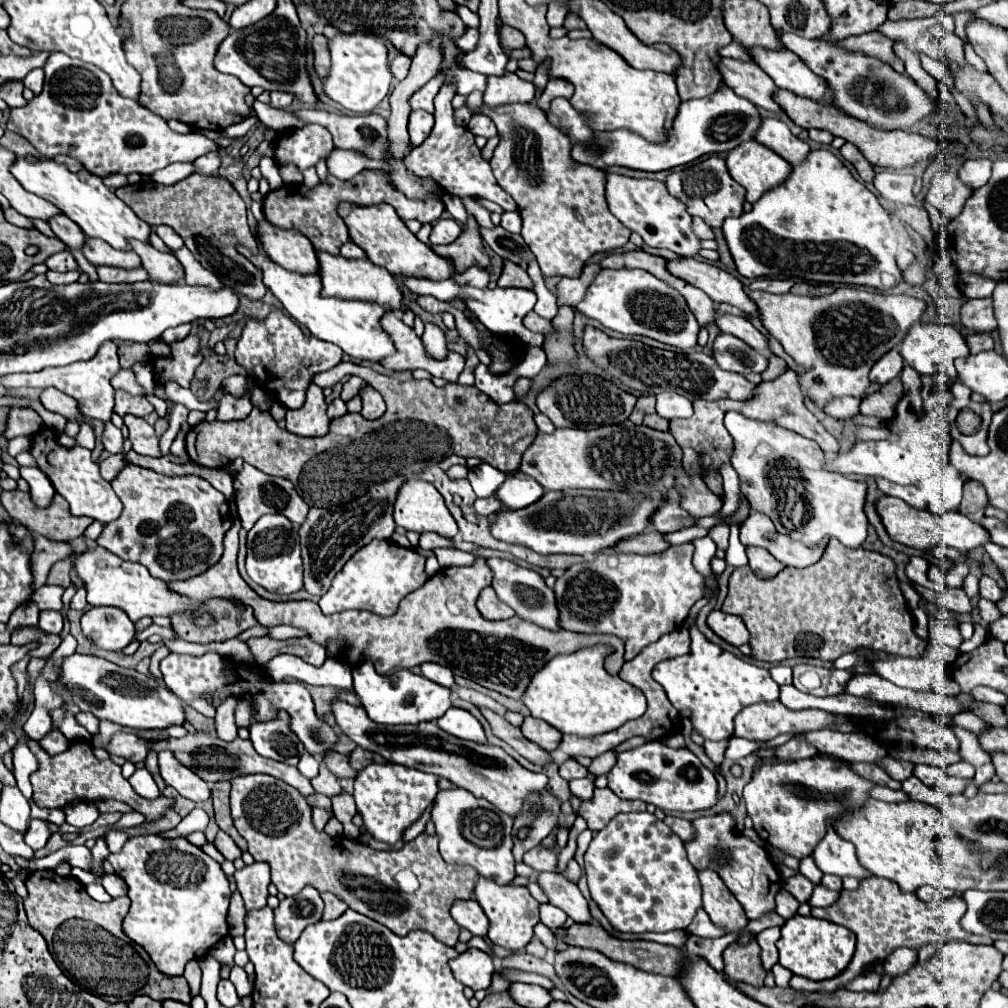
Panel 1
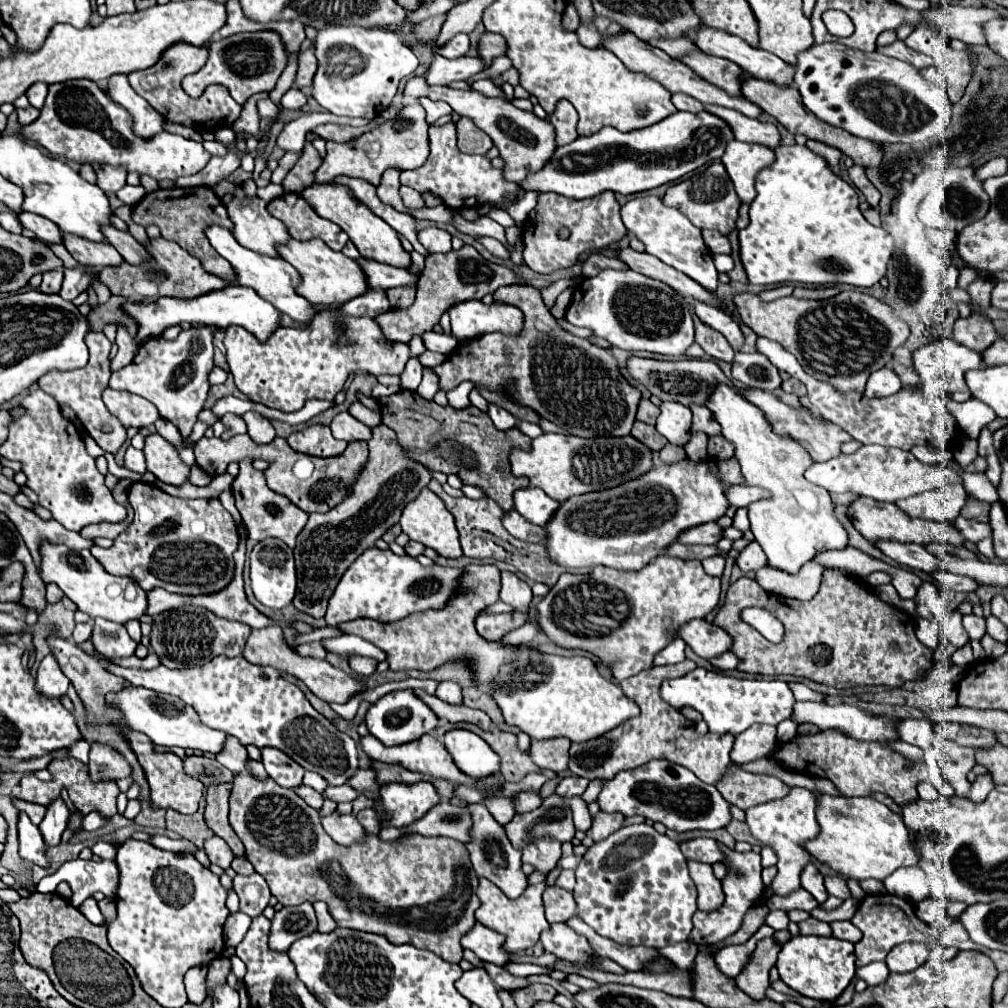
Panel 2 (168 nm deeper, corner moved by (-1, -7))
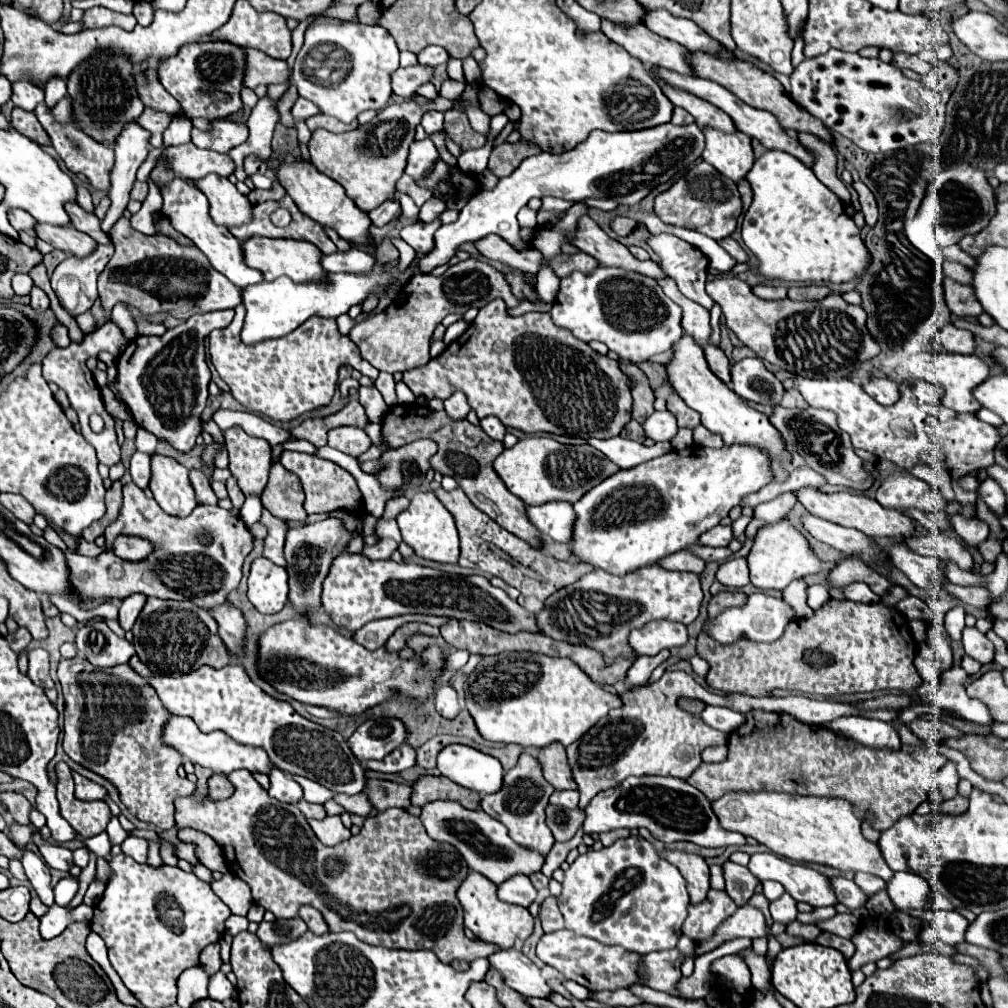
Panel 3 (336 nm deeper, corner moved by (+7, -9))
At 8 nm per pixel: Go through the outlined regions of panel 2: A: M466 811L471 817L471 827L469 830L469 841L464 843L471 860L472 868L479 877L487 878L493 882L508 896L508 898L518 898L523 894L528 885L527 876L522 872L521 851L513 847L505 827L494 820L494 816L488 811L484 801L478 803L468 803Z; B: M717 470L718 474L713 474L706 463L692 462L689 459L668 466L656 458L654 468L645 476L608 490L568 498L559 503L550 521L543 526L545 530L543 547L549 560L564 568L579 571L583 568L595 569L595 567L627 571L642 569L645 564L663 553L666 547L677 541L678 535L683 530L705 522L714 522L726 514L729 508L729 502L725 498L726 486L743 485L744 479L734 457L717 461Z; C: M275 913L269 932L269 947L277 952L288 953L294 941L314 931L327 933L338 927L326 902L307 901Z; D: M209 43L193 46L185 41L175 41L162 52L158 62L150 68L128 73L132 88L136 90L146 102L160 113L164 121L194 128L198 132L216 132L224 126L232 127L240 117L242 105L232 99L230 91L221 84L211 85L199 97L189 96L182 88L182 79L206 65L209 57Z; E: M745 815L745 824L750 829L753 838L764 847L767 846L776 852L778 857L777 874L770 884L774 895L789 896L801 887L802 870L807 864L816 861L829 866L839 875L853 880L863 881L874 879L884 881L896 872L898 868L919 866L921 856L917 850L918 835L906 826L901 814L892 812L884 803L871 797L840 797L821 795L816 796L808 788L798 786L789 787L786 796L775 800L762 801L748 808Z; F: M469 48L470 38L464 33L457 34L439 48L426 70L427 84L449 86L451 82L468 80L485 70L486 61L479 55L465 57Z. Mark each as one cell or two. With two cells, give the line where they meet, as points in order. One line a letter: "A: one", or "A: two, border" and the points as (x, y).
A: one
B: one
C: two, border (313, 903), (316, 917), (317, 930)
D: one
E: two, border (817, 797), (816, 818), (819, 826), (818, 833), (804, 846), (813, 856)
F: two, border (437, 55), (450, 58), (464, 57)

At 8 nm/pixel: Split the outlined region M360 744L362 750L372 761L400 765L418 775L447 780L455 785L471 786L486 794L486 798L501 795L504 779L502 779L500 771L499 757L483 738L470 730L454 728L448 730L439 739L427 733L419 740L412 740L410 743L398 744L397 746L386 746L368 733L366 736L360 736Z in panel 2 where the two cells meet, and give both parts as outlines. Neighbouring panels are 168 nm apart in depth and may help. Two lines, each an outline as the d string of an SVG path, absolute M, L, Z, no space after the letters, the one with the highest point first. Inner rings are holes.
M454 728L448 730L440 739L458 768L468 776L484 778L490 774L501 773L499 757L475 732Z
M370 733L366 736L360 736L360 744L362 750L372 759L372 761L382 762L384 764L400 765L410 772L417 773L418 775L429 776L434 779L447 780L447 782L455 785L471 786L476 788L479 792L486 794L486 798L494 798L501 795L502 790L502 773L490 774L484 778L474 778L468 776L466 772L462 772L458 768L452 755L442 744L441 739L431 736L429 733L420 737L419 740L412 740L410 743L398 744L397 746L386 746L380 740L372 736Z

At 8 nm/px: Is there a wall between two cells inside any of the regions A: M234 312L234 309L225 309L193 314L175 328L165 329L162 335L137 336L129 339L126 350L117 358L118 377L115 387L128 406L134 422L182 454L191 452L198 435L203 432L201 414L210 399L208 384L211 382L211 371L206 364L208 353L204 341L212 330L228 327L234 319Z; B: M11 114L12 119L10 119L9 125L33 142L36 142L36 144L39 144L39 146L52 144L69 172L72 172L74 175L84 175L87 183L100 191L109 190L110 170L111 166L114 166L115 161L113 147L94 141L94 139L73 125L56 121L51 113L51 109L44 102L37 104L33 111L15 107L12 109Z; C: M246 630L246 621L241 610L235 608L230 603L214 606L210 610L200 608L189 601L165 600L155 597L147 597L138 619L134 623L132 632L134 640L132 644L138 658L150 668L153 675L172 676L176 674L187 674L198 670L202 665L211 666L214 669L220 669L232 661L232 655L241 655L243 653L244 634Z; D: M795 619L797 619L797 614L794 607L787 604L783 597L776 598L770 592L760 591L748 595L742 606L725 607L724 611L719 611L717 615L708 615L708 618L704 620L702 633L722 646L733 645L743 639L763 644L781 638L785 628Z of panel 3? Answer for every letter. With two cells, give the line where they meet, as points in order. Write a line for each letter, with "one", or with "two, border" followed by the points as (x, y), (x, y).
A: one
B: two, border (33, 111), (37, 122), (49, 137), (51, 143)
C: two, border (208, 610), (211, 617), (217, 623), (218, 636), (229, 650)
D: one

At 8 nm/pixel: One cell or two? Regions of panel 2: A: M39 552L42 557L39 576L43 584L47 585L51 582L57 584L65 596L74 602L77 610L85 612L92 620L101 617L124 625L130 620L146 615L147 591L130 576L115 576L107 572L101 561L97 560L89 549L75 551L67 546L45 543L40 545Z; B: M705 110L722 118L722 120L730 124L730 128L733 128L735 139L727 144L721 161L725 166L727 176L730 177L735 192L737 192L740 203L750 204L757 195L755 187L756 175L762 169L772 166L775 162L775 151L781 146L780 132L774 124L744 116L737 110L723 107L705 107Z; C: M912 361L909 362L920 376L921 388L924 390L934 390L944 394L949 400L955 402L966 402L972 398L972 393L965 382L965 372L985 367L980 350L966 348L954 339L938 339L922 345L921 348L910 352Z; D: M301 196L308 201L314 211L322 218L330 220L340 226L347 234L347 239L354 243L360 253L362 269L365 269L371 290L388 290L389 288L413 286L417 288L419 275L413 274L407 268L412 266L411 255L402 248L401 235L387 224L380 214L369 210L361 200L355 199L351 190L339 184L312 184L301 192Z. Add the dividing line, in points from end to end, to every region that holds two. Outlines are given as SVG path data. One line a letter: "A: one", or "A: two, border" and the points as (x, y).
A: one
B: two, border (735, 139), (748, 143), (760, 143), (775, 150)
C: one
D: two, border (361, 258), (366, 257), (406, 269)

